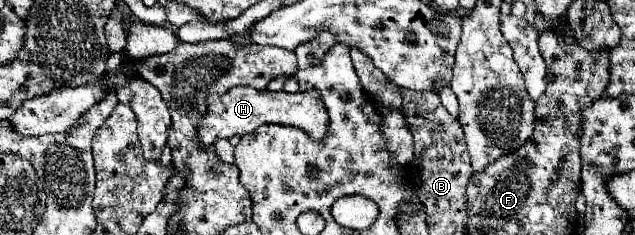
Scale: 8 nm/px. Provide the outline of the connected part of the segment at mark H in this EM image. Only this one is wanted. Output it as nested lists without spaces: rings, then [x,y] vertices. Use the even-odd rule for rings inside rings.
[[[235,86],[231,92],[223,96],[209,98],[209,110],[199,122],[199,138],[201,144],[213,144],[221,138],[243,136],[247,132],[257,130],[261,124],[285,124],[301,128],[311,140],[323,140],[329,134],[329,114],[323,104],[319,90],[307,90],[299,94],[289,92],[271,92],[271,90],[255,90],[251,86]]]

